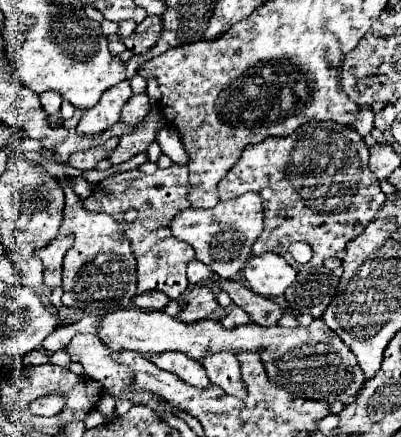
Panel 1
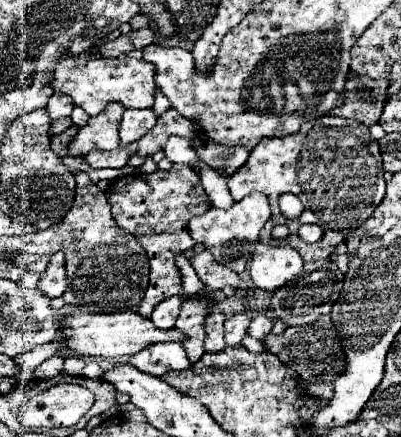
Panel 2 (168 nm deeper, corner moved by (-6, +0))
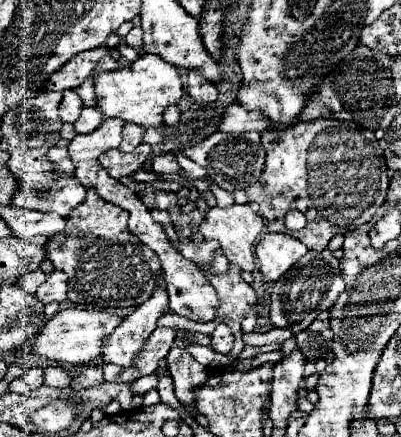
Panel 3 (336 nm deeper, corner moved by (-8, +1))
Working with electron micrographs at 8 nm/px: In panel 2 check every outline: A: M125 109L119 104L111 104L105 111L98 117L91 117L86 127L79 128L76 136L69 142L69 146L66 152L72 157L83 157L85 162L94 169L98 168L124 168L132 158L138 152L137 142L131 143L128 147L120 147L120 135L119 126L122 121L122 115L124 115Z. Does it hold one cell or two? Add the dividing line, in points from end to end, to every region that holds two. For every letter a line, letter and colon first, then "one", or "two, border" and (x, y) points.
A: two, border (119, 147), (108, 149), (93, 148), (82, 156)

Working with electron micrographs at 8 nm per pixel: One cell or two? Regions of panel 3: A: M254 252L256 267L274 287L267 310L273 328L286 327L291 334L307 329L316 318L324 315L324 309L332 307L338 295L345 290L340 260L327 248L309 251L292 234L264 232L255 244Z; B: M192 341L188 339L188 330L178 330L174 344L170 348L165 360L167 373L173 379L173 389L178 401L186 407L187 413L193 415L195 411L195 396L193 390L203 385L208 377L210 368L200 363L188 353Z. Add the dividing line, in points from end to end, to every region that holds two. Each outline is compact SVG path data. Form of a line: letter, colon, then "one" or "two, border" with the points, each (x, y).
A: two, border (308, 252), (289, 269), (271, 284)
B: one

